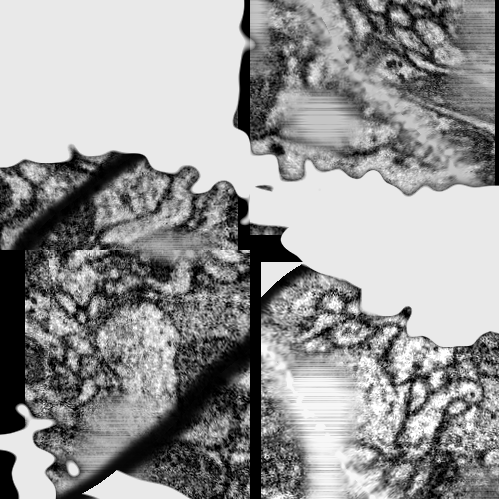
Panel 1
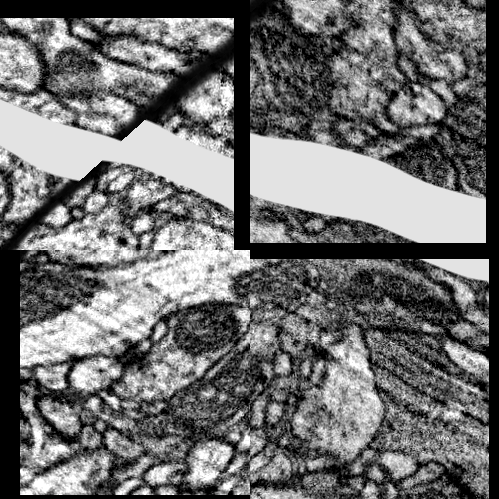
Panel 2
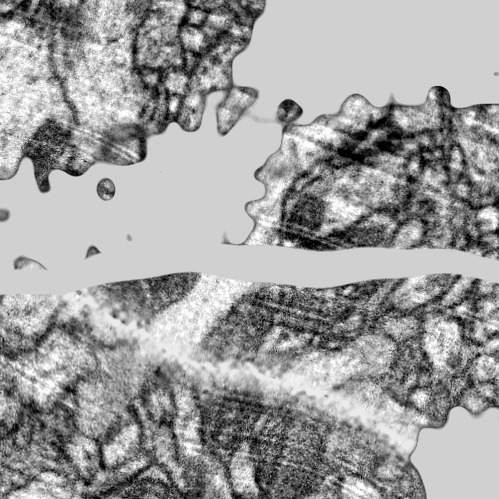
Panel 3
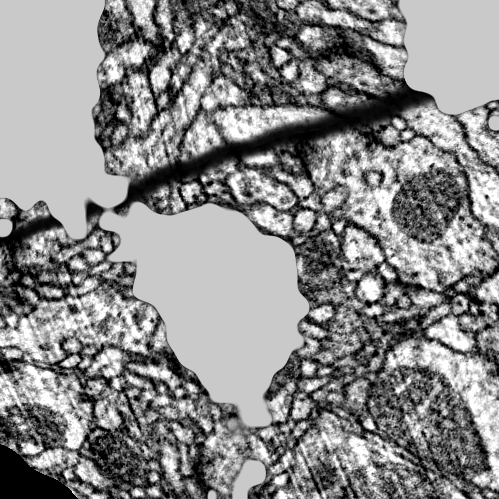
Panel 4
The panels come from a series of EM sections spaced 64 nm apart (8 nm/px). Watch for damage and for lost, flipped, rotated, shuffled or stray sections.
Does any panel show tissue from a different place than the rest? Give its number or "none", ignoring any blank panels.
4

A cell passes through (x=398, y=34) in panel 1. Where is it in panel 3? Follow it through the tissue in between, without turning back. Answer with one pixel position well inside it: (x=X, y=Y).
(x=489, y=219)

